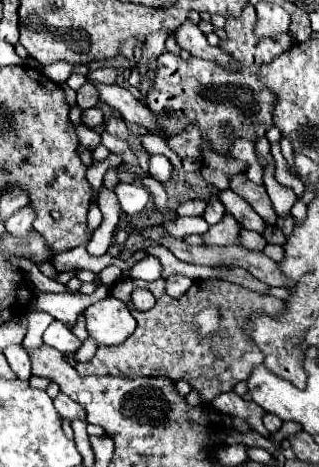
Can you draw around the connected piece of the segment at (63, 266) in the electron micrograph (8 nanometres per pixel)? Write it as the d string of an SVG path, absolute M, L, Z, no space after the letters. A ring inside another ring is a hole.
M81 244L70 251L56 255L52 260L52 264L59 273L86 269L98 274L103 268L111 264L119 266L123 272L129 270L127 262L123 262L120 258L113 258L108 254L100 257L90 256L85 244Z

